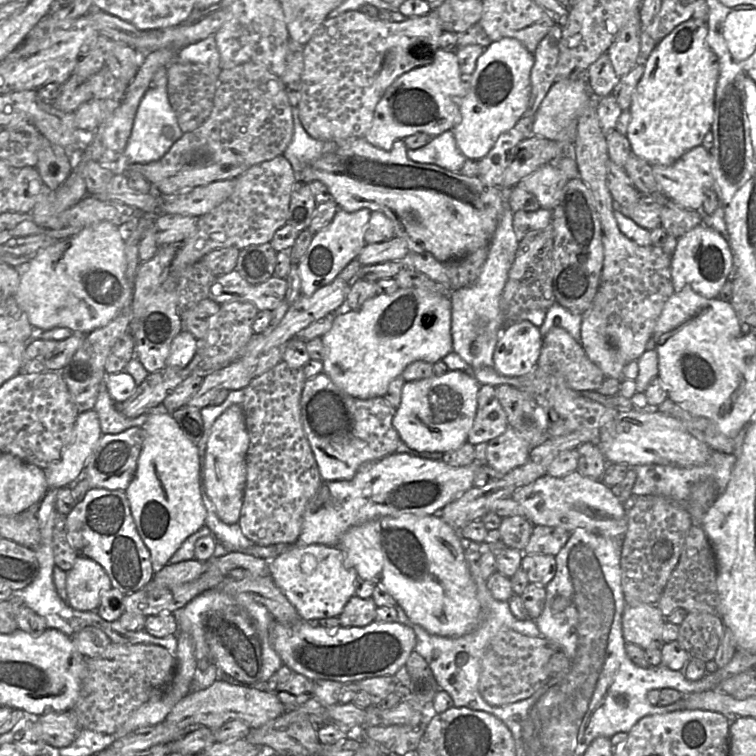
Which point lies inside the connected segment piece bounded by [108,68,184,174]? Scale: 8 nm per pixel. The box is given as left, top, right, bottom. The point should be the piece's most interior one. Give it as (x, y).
(155, 129)

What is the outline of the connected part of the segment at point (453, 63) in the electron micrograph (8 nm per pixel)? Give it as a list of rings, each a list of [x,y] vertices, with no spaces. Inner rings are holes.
[[[438,47],[429,64],[402,74],[387,88],[375,107],[366,140],[377,148],[390,150],[396,140],[417,132],[435,137],[452,130],[461,120],[460,107],[469,90],[470,78],[462,74],[455,51]]]

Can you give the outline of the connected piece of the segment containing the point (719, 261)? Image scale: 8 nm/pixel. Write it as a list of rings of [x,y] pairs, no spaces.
[[[700,224],[677,238],[677,245],[671,256],[671,280],[674,292],[689,285],[694,292],[705,298],[717,298],[726,280],[734,271],[733,255],[727,239],[712,228]]]

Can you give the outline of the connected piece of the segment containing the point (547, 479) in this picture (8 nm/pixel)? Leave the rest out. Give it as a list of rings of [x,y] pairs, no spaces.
[[[578,471],[562,477],[544,475],[520,487],[511,496],[524,510],[524,516],[534,525],[559,527],[567,532],[576,528],[611,538],[623,538],[627,531],[625,505],[611,488],[600,480],[583,476]]]

